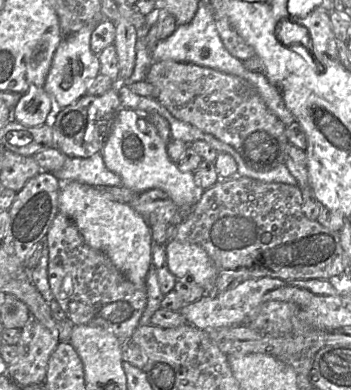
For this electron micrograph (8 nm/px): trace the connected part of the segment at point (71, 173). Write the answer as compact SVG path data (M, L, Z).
M101 152L88 158L70 158L53 175L60 182L77 181L93 187L123 186L120 176L105 166Z

